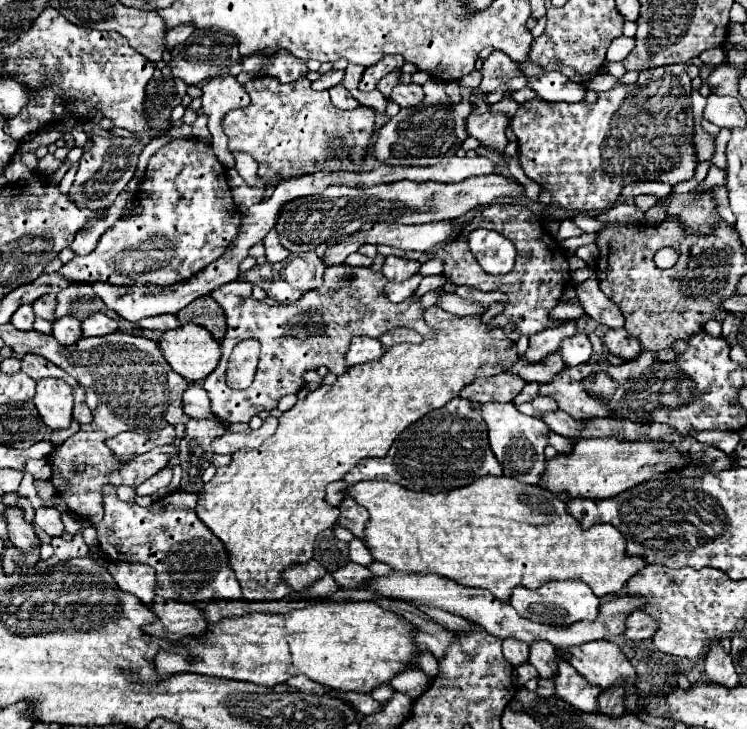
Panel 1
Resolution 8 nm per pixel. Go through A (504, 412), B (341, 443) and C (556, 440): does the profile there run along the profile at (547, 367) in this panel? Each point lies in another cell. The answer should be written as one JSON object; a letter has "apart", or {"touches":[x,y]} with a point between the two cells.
{"A":"apart","B":{"touches":[514,364]},"C":"apart"}

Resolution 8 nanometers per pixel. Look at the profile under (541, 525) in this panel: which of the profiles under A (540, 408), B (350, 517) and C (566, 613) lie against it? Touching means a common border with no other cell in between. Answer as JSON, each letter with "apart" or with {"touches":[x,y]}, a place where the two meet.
{"A":"apart","B":{"touches":[364,507]},"C":{"touches":[554,580]}}

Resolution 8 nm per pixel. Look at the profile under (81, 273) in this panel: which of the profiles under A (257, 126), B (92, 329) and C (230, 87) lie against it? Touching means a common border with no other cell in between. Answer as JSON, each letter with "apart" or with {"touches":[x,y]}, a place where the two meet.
{"A":{"touches":[234,202]},"B":"apart","C":{"touches":[217,157]}}

